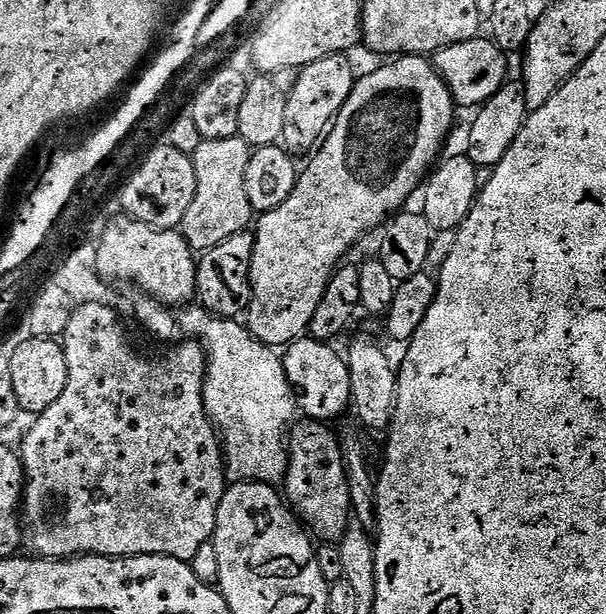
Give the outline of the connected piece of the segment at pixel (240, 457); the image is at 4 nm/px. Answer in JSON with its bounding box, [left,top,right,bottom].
[178,305,297,484]

